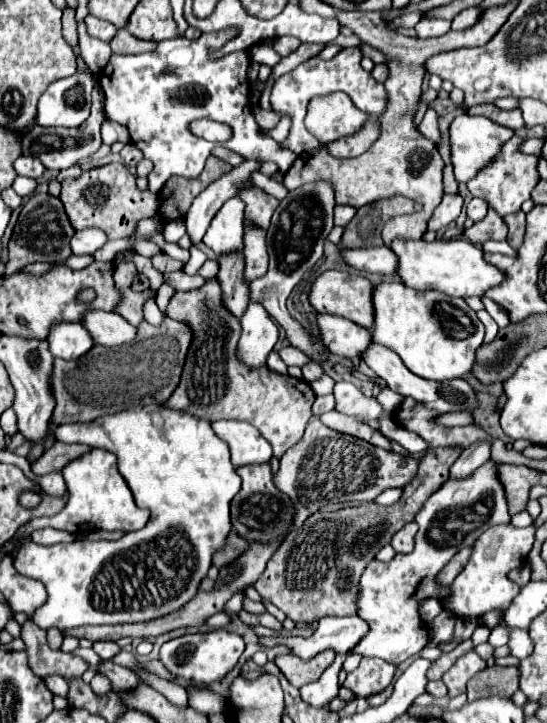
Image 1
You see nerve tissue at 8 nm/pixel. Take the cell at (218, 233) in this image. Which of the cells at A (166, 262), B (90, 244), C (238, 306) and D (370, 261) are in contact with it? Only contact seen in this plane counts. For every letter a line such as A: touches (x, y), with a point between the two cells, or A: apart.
A: apart
B: apart
C: touches (230, 252)
D: apart

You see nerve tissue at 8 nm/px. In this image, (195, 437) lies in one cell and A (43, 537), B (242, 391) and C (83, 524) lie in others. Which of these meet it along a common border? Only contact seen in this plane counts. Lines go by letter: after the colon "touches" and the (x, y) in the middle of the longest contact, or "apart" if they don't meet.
A: touches (51, 544)
B: touches (188, 412)
C: touches (127, 485)

